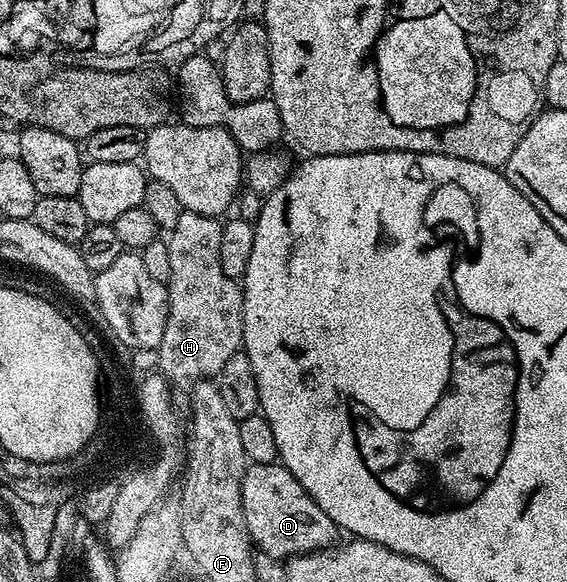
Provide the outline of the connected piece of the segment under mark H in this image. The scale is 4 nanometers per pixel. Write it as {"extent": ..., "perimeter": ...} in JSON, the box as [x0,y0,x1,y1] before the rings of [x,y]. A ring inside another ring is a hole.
{"extent":[154,212,244,390],"perimeter":[[[184,212],[167,234],[170,251],[170,279],[168,287],[168,314],[166,327],[162,331],[162,343],[154,357],[160,366],[159,374],[168,381],[173,390],[191,390],[205,379],[215,378],[230,359],[230,355],[241,352],[244,340],[244,290],[241,282],[222,271],[222,259],[218,259],[218,247],[222,245],[224,226],[221,218]]]}

